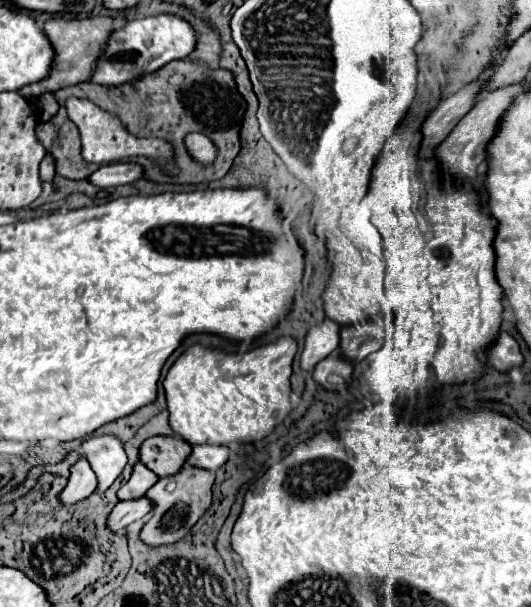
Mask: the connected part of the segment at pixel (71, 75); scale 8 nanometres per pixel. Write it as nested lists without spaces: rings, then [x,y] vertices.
[[[80,16],[80,18],[70,18],[70,20],[66,18],[48,20],[44,26],[44,32],[48,34],[56,50],[52,72],[46,80],[40,80],[20,90],[20,94],[26,98],[38,98],[46,90],[60,90],[64,86],[86,82],[88,76],[92,76],[92,68],[96,68],[96,60],[100,60],[100,56],[104,54],[104,44],[108,42],[108,36],[116,30],[116,24],[118,22],[110,16]]]

